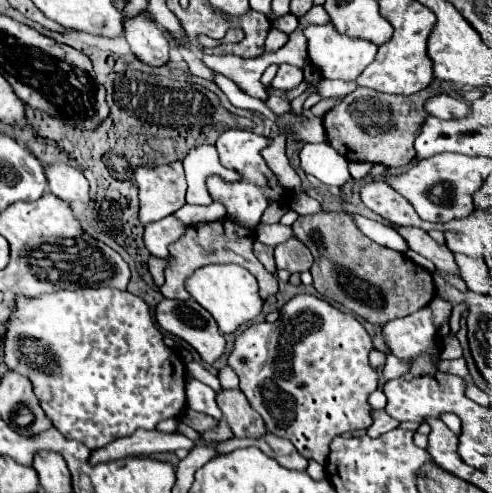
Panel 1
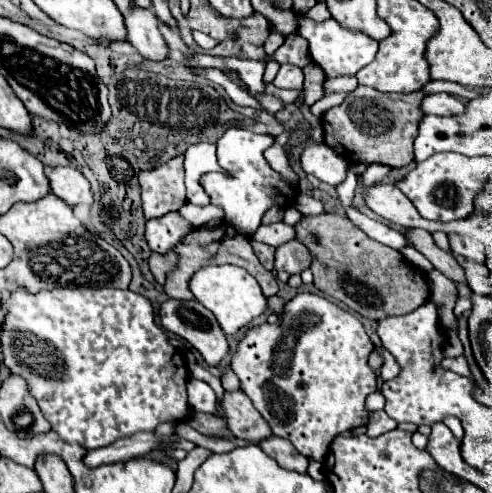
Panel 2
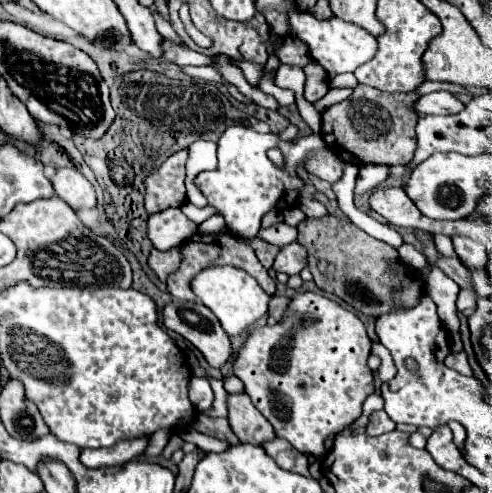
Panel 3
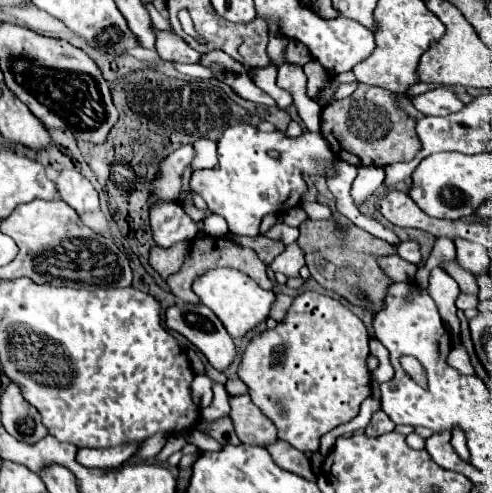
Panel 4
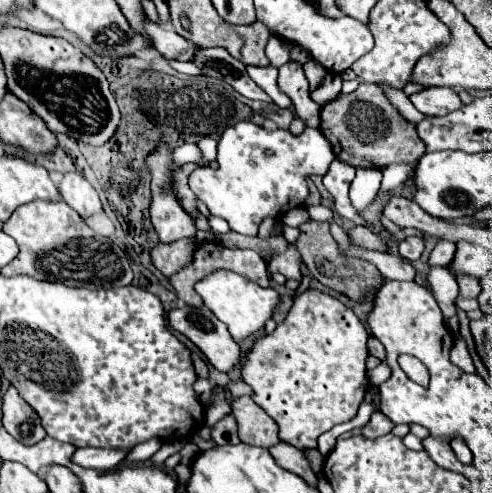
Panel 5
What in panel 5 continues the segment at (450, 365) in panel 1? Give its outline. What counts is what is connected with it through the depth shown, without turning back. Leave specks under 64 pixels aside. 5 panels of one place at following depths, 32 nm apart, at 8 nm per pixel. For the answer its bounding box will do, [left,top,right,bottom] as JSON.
[450,336,476,374]

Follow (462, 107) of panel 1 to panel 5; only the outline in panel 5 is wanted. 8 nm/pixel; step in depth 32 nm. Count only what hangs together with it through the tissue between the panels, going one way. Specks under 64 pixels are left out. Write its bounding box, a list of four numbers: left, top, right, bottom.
[410,88,462,116]

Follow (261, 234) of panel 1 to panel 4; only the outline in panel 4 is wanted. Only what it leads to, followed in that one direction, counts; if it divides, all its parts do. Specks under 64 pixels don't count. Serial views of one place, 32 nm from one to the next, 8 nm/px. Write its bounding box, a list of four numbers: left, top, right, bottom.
[266,222,298,244]

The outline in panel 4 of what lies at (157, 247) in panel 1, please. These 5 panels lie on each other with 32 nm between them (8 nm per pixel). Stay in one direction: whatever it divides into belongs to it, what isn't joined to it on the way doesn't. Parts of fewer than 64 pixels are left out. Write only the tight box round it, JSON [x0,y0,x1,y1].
[150,200,198,246]

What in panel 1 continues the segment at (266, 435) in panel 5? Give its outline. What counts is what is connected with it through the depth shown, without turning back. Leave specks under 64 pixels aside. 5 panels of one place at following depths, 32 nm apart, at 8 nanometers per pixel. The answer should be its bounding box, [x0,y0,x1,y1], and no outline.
[216,390,268,438]

